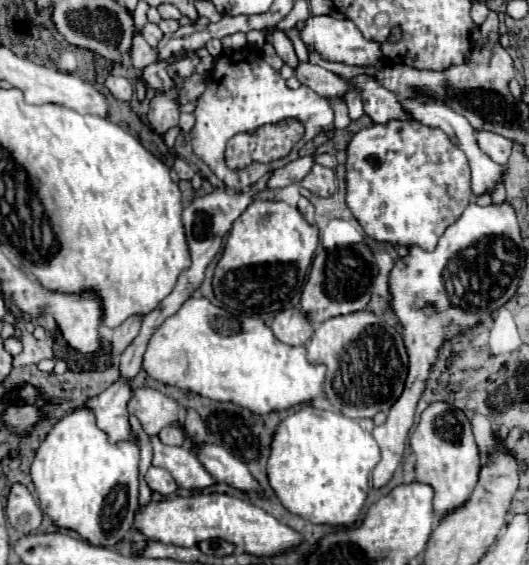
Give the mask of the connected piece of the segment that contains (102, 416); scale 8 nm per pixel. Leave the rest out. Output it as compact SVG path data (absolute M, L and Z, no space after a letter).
M118 380L102 394L88 398L82 404L82 408L88 408L90 412L94 412L96 426L106 432L110 442L122 442L122 440L138 442L138 436L132 432L130 420L128 420L130 398L132 398L132 390L126 384L126 380Z

